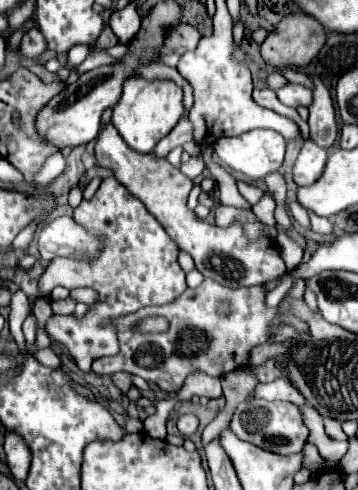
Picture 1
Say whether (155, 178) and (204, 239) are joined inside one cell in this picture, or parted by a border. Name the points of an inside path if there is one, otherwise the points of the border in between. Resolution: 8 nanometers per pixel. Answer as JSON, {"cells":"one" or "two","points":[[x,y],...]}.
{"cells":"one","points":[[183,232]]}

